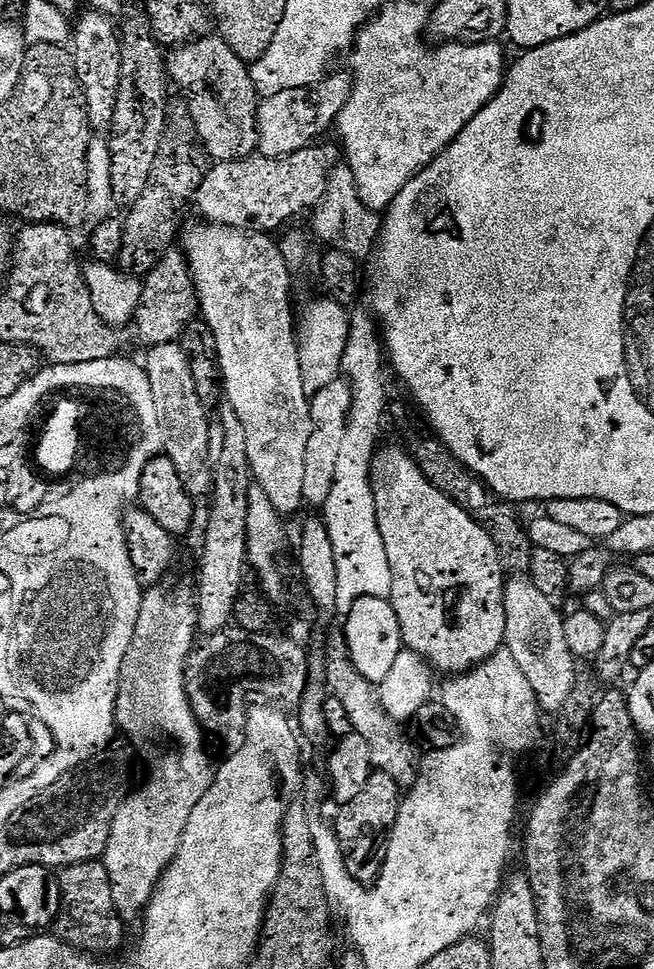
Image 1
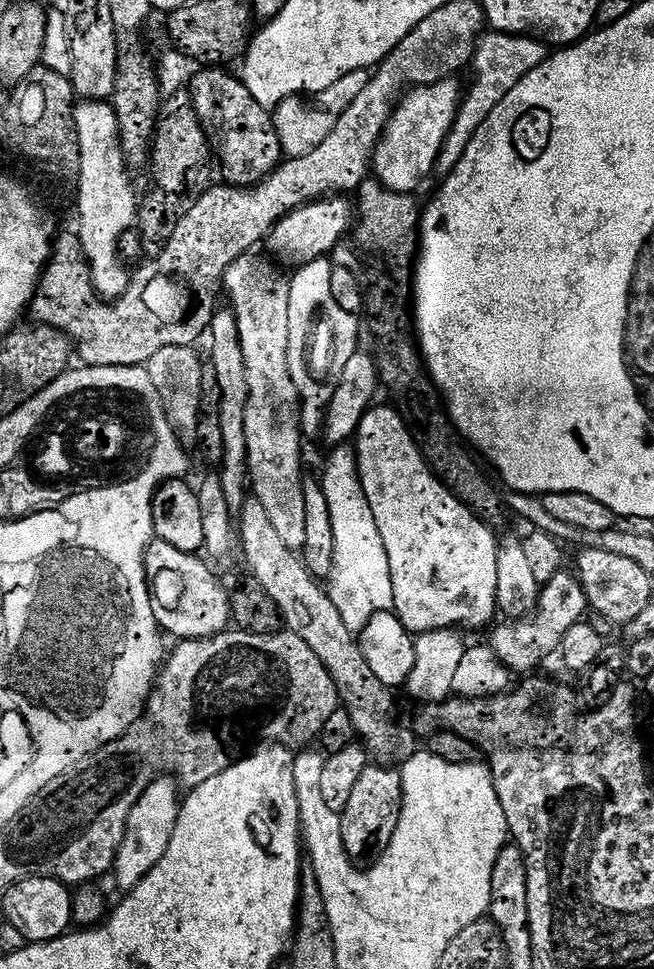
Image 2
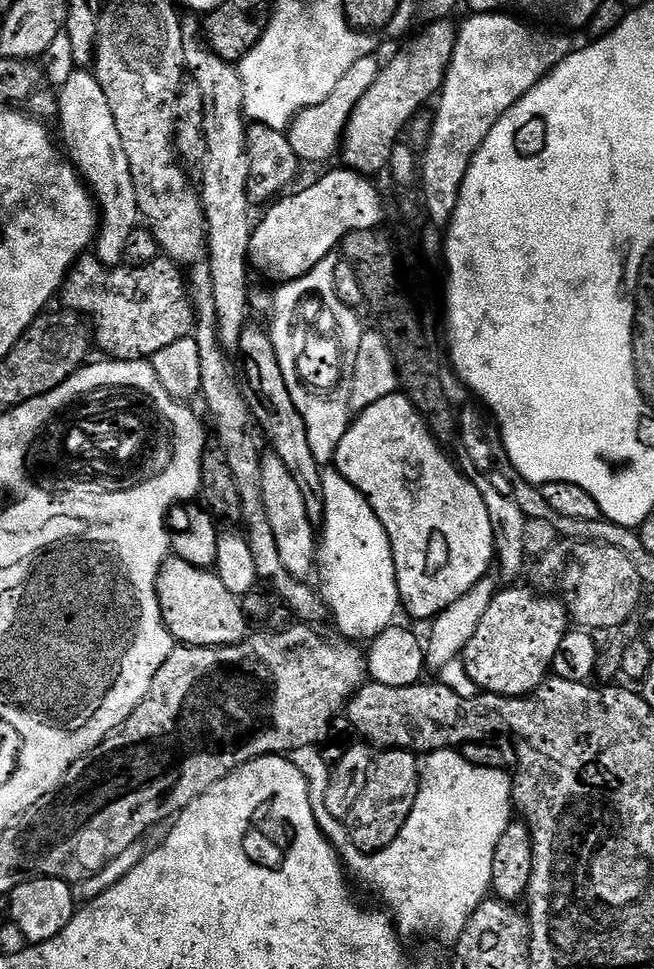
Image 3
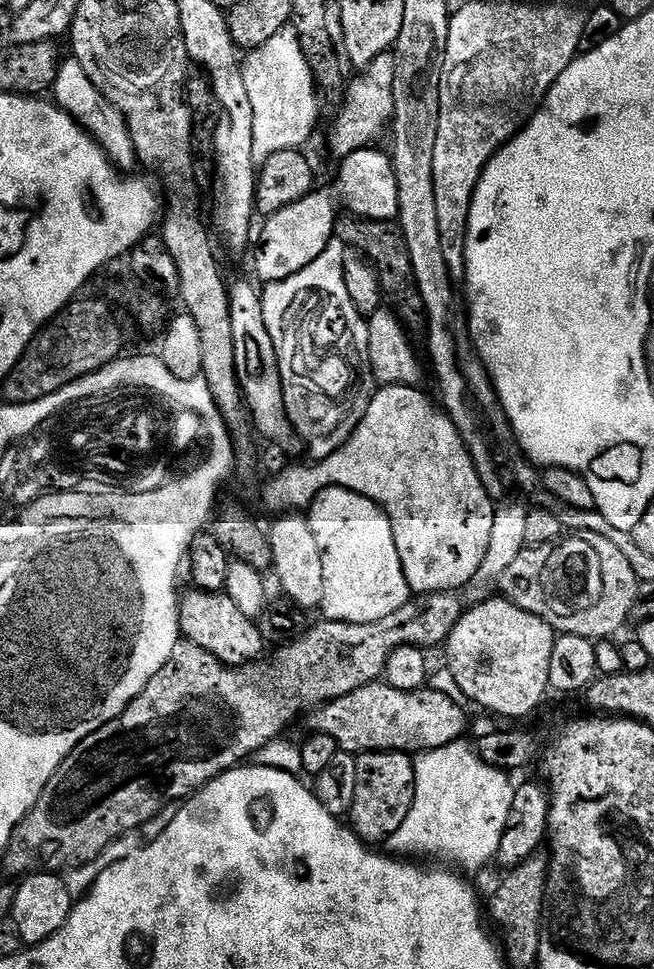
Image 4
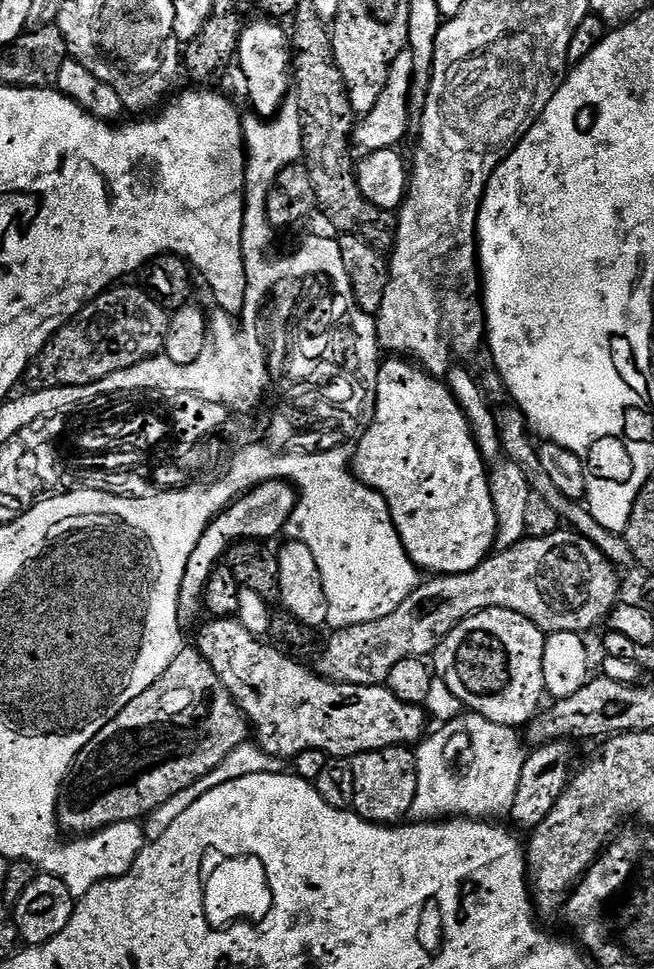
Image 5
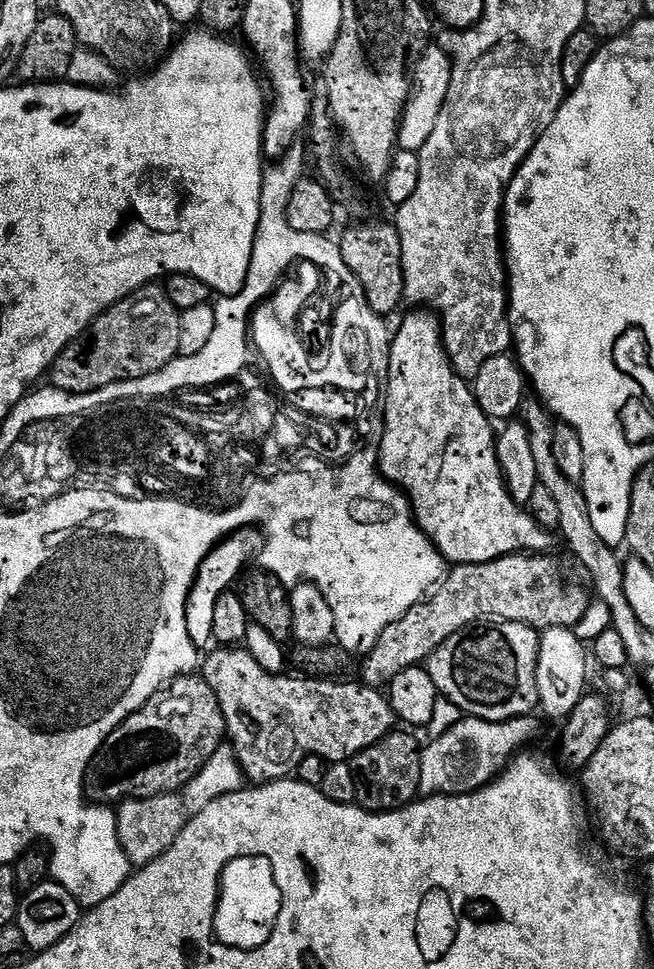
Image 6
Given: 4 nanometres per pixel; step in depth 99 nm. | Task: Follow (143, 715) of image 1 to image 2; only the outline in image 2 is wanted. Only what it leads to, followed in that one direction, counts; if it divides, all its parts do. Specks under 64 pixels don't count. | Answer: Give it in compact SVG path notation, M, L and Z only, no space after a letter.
M165 774L155 780L144 791L142 798L130 810L130 818L126 822L126 830L122 842L118 846L114 877L116 884L123 890L131 890L166 854L166 846L170 846L170 838L174 834L174 826L178 822L178 814L182 803L182 792L176 789L177 781L171 775Z

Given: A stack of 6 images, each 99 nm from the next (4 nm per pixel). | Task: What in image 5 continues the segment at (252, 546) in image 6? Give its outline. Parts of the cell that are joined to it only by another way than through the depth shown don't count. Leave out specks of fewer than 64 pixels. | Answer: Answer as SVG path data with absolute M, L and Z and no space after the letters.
M268 480L243 493L240 499L224 509L209 524L202 538L198 538L198 546L194 546L190 562L186 562L186 574L182 574L182 590L178 590L178 622L181 629L195 629L201 623L200 616L204 612L204 584L210 578L212 569L227 557L233 545L237 542L272 542L268 540L274 539L279 532L281 535L287 529L288 519L294 514L297 499L297 489L289 481Z

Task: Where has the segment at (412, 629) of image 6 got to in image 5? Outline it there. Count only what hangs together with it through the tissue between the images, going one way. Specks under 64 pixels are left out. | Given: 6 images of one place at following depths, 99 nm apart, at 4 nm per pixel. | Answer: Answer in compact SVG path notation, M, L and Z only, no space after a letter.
M561 530L554 536L546 538L525 538L519 544L516 544L505 551L499 551L497 554L489 555L487 560L484 560L474 570L463 572L462 574L454 574L453 576L437 575L427 584L421 583L414 591L408 595L406 602L402 602L402 606L398 606L398 610L394 610L386 616L386 618L378 618L374 622L366 622L358 626L341 627L341 632L336 632L328 640L328 649L320 656L320 661L314 664L315 671L323 676L325 680L332 680L336 684L379 684L387 685L390 678L390 670L394 670L394 666L398 666L398 662L406 662L407 660L415 660L417 658L428 658L435 653L440 647L440 643L452 633L458 625L460 625L467 616L473 616L475 612L484 612L488 608L505 608L506 610L514 610L518 614L522 614L526 618L530 618L530 622L534 622L542 629L545 634L553 632L578 632L588 634L588 631L595 626L599 620L607 621L612 613L612 610L617 606L621 599L621 577L618 575L616 565L610 563L602 554L602 550L598 550L598 546L594 546L594 542L590 542L584 536L578 536L571 530Z

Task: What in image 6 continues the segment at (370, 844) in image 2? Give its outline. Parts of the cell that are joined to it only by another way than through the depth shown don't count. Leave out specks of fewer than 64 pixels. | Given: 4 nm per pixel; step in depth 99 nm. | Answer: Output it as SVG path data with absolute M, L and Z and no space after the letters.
M400 731L389 732L377 744L362 750L350 761L356 787L356 804L365 812L395 812L405 804L413 803L421 795L422 744L411 736L413 735L411 731L408 731L409 733Z

